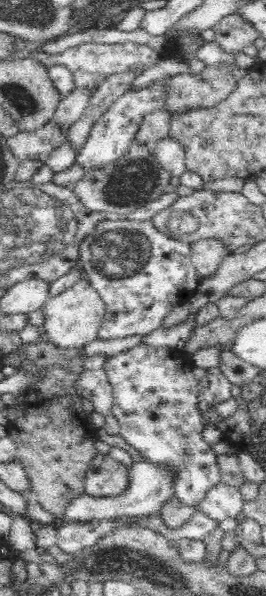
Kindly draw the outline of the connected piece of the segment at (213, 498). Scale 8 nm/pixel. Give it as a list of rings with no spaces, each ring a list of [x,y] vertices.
[[[220,482],[207,492],[207,496],[196,509],[205,511],[221,522],[227,518],[235,518],[241,512],[243,503],[243,496],[238,487]]]

